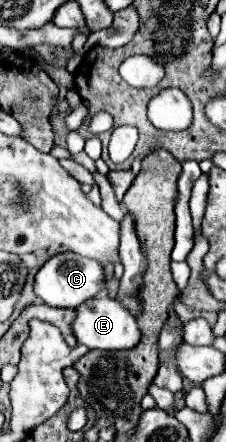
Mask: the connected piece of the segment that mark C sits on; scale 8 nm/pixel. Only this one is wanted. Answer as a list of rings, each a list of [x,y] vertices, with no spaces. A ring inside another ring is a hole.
[[[64,252],[52,256],[36,274],[34,294],[48,306],[54,308],[78,308],[82,302],[94,298],[104,288],[104,270],[96,260]]]

